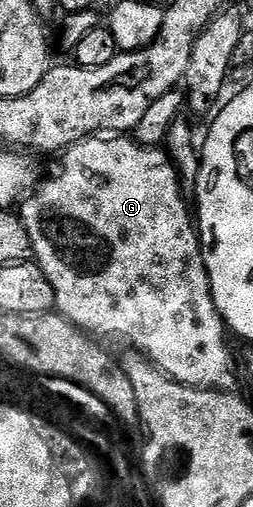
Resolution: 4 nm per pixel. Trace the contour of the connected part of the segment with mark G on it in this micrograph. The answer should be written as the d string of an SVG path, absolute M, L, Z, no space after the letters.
M90 136L84 142L77 142L68 147L60 158L61 167L54 172L53 178L47 180L45 178L19 206L19 217L27 228L32 257L37 267L47 276L47 280L51 280L51 288L57 301L56 313L64 316L68 322L74 322L90 335L106 334L109 338L118 338L119 341L126 342L129 348L140 352L177 382L198 386L200 390L232 391L236 387L233 385L237 382L237 362L233 359L233 350L229 347L228 340L225 339L226 324L221 319L221 313L215 308L207 268L201 255L199 231L191 213L190 203L189 206L185 203L185 194L181 191L183 189L181 176L172 158L164 149L141 146L129 136Z

